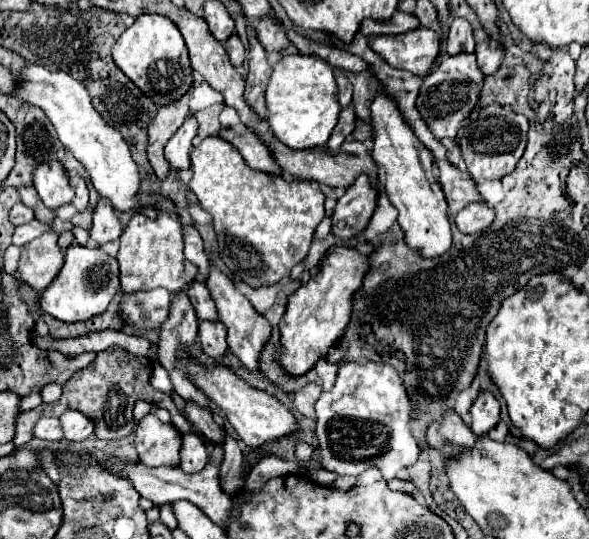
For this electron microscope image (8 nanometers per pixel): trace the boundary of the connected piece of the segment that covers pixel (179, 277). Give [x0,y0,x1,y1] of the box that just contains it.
[118,198,198,294]

